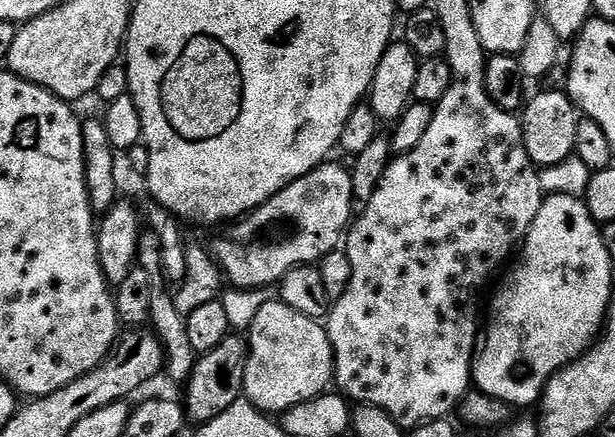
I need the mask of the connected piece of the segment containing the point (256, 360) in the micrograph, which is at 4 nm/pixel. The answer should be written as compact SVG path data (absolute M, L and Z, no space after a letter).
M281 301L274 302L261 304L251 323L243 382L247 402L264 413L282 413L315 399L332 386L335 374L335 354L326 326Z

